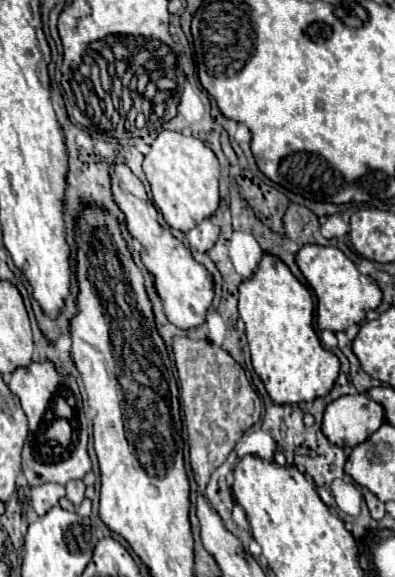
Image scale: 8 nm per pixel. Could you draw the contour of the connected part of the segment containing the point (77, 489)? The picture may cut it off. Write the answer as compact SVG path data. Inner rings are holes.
M71 480L65 488L67 488L65 498L67 498L75 508L79 508L79 506L81 506L81 500L85 498L85 484L83 484L83 480Z

